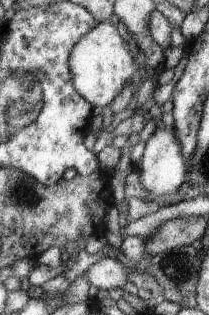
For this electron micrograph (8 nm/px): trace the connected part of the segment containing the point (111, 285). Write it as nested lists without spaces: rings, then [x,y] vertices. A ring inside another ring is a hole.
[[[105,256],[98,263],[90,265],[85,275],[92,292],[99,289],[109,291],[117,287],[122,288],[127,283],[128,272],[120,260]]]

